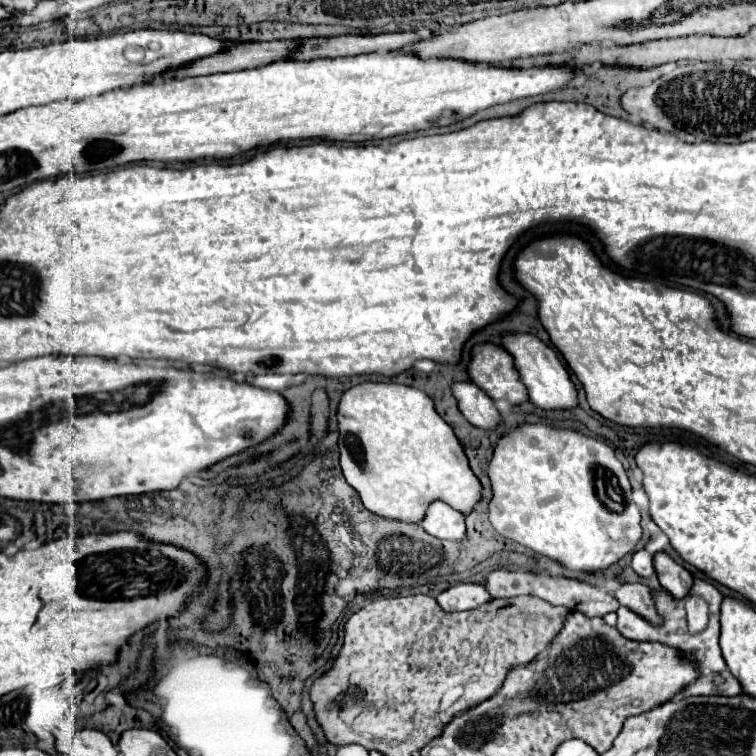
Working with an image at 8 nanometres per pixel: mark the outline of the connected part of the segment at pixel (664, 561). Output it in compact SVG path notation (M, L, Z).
M656 552L654 554L654 570L660 580L660 584L674 596L674 598L684 598L690 590L692 584L692 574L676 564L666 552Z

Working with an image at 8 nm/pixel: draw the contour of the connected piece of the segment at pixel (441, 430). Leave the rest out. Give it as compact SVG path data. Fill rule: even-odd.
M362 382L346 390L338 402L338 446L340 468L348 484L360 494L364 506L384 518L422 522L430 500L446 500L458 512L468 514L480 498L480 482L470 472L466 454L454 430L434 410L434 402L418 388L396 382Z

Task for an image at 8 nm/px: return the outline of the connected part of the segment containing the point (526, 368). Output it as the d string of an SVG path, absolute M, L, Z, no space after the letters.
M506 334L502 346L514 356L514 368L520 376L520 382L526 386L530 400L540 408L572 408L576 406L576 390L570 382L568 372L556 358L554 350L548 348L540 338L532 334Z

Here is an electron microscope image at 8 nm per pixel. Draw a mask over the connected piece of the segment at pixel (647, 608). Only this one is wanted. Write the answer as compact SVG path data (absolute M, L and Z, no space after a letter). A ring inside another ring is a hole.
M624 582L614 596L618 598L618 602L634 612L638 612L640 616L646 616L646 620L654 620L654 624L658 624L658 620L662 620L656 612L654 612L654 600L650 596L650 588L640 584L640 582Z

